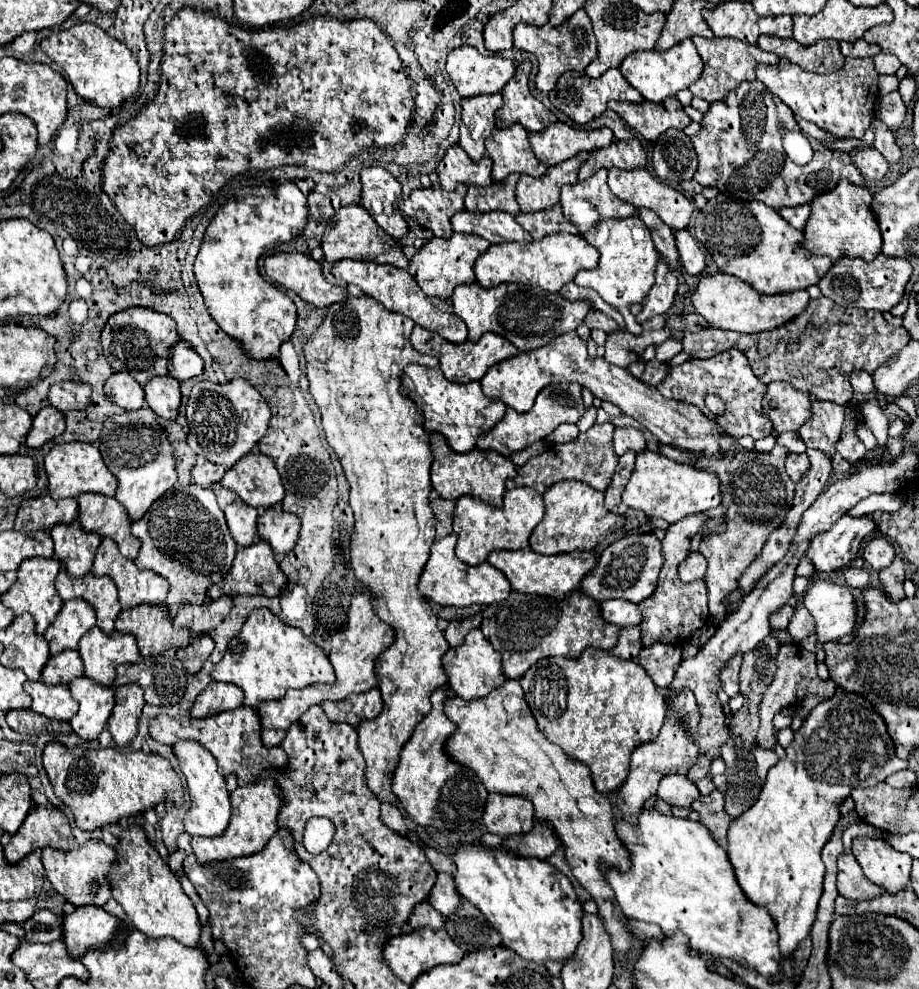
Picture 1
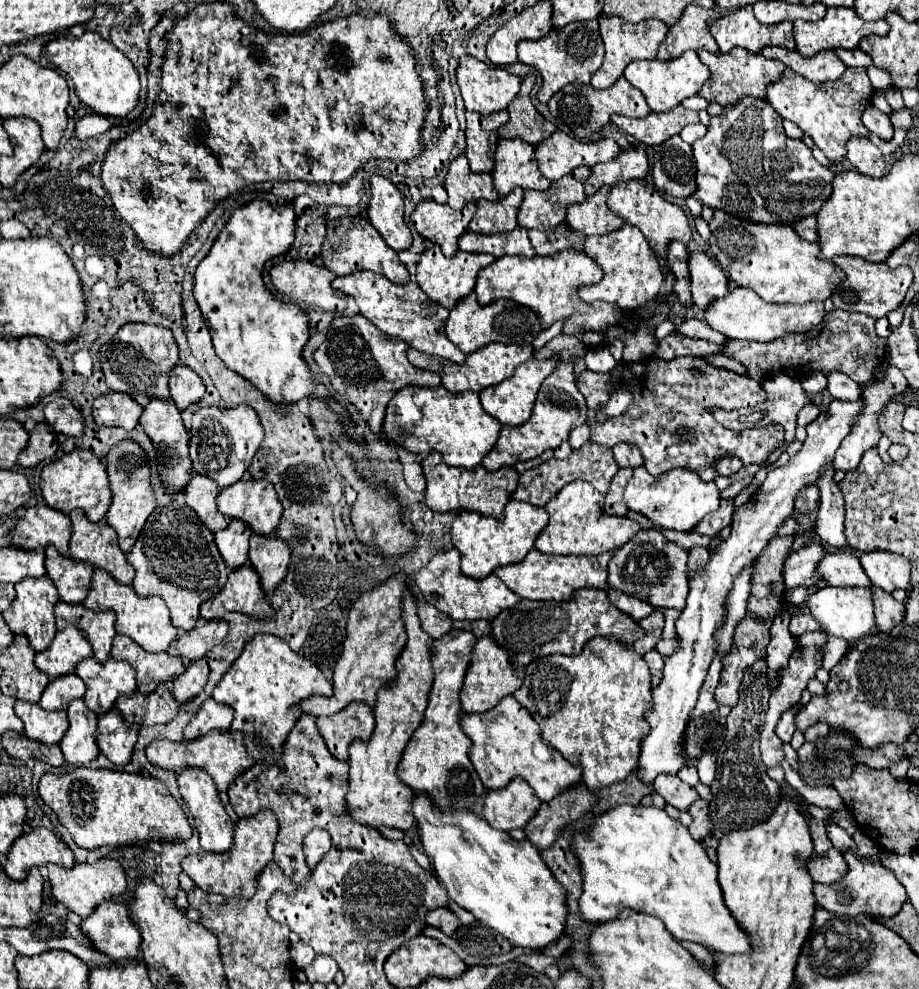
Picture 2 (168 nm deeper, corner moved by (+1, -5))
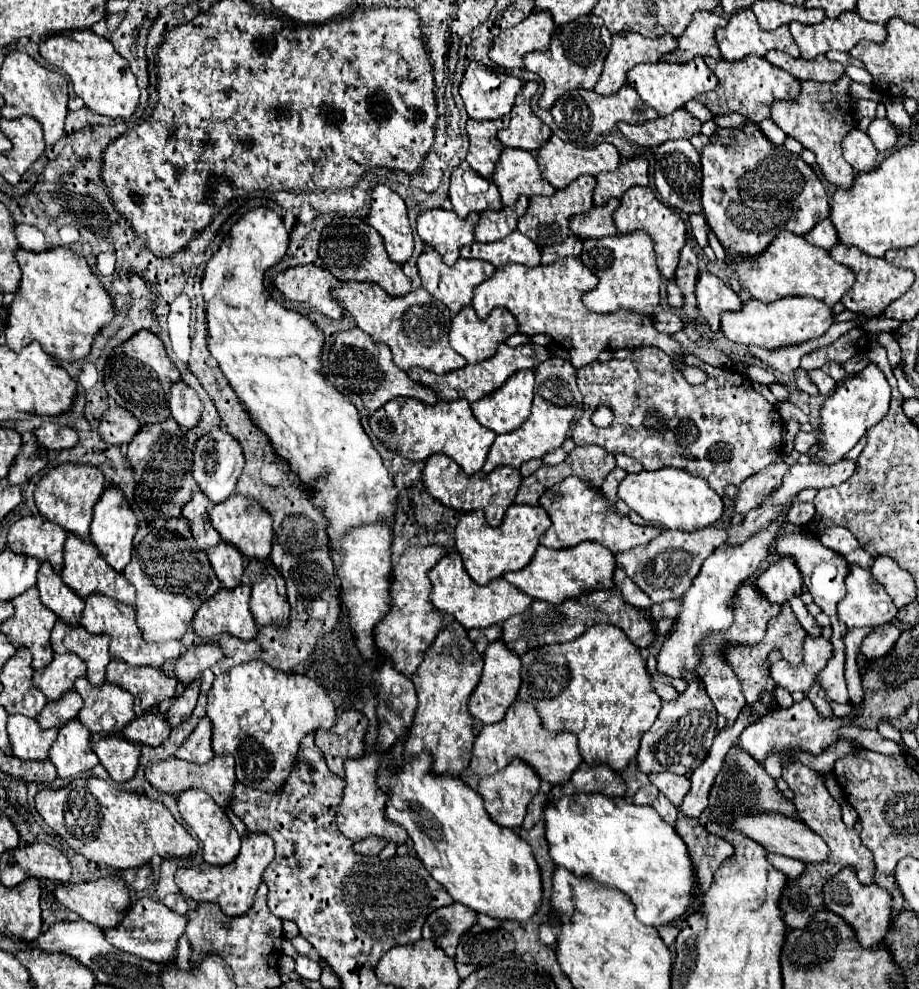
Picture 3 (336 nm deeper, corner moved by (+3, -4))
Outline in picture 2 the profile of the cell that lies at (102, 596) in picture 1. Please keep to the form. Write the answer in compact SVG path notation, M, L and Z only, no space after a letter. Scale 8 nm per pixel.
M57 603L55 605L57 629L67 625L77 627L93 645L93 655L99 663L105 663L111 655L111 641L115 637L115 623L109 611L89 611L83 603Z

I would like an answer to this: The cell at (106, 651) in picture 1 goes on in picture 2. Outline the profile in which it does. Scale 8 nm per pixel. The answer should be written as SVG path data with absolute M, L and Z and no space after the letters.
M89 657L85 663L77 665L75 673L87 685L87 693L83 697L87 707L97 715L107 713L121 693L131 695L137 689L133 667L129 667L129 663L117 663L117 659L109 659L109 663L97 663L97 659Z

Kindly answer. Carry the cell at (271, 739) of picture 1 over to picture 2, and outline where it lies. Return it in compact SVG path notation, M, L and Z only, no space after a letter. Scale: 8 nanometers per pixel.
M259 633L245 645L243 653L233 661L231 669L217 683L217 687L213 689L213 699L233 707L235 719L231 723L231 731L245 733L245 745L249 755L257 763L273 763L279 759L281 747L289 731L301 717L301 713L291 707L313 693L333 693L333 685L325 679L321 669L309 659L297 655L285 643L285 639Z

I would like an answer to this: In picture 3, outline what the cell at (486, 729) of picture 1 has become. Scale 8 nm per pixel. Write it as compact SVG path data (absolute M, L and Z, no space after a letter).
M517 700L505 714L505 718L497 724L489 724L481 730L481 734L475 740L473 756L471 756L471 768L479 776L489 776L507 766L513 758L523 758L527 764L535 768L535 772L541 776L541 780L549 784L565 784L571 780L571 774L579 768L581 754L577 748L577 738L571 732L563 734L547 734L539 722L539 712L535 706Z

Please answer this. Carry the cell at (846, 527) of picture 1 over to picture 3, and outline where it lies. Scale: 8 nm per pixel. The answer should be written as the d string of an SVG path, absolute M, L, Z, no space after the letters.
M781 558L755 580L755 588L763 594L763 598L767 598L767 602L785 604L801 594L803 580L797 566L789 558Z

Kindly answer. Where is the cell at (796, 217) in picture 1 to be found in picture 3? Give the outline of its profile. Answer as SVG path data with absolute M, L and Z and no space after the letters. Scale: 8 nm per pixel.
M827 218L827 220L819 222L819 226L815 226L811 232L807 232L803 238L813 246L819 246L823 250L831 250L831 246L837 244L837 230Z

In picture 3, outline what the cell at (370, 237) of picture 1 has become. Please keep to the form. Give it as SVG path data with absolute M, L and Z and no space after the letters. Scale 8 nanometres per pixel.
M355 216L335 218L323 230L319 258L323 262L323 268L335 274L335 278L341 282L373 282L391 296L403 296L411 292L411 280L403 274L401 266L387 258L387 250L383 250L383 240L379 234L375 234L375 230L371 230L365 220L359 220Z

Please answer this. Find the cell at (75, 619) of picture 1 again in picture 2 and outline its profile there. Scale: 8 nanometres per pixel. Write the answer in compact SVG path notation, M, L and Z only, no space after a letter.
M65 627L65 631L57 631L53 643L49 643L41 655L35 655L35 665L47 673L49 679L55 679L59 675L73 673L77 663L89 655L93 655L93 647L89 647L85 635L81 635L77 627Z

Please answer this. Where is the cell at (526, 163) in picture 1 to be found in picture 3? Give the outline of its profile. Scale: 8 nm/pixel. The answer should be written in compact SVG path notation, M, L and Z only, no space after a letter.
M505 148L495 164L493 182L501 192L505 206L513 206L519 196L553 196L555 188L541 176L537 160L527 150Z

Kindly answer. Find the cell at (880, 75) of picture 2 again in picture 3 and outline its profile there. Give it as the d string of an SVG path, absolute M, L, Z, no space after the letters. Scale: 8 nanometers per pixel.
M847 66L847 70L845 70L845 74L847 76L851 76L853 78L853 82L861 82L861 84L873 84L873 78L871 78L871 74L865 70L865 68L857 68L857 66Z

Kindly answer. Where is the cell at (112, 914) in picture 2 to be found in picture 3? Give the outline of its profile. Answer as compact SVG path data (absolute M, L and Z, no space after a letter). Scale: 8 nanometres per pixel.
M141 898L137 900L123 922L111 930L103 930L107 940L117 946L123 952L129 952L133 956L153 960L153 962L175 962L175 950L179 944L179 938L185 934L187 916L181 916L173 910L169 910L163 902L155 902L153 898Z

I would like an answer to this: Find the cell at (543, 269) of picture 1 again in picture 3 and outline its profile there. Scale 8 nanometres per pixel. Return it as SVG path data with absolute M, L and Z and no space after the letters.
M561 258L547 266L523 266L523 264L505 264L497 268L493 278L481 282L479 288L475 288L475 296L471 306L477 310L475 314L479 318L485 318L493 308L507 308L519 326L519 332L525 336L535 334L547 334L557 344L569 350L571 364L575 368L583 368L597 360L601 352L615 352L621 348L639 348L643 346L657 346L663 352L667 352L671 358L675 354L685 356L693 354L704 362L715 367L730 367L732 361L722 352L715 349L702 348L693 342L691 350L683 350L679 342L675 342L671 336L661 334L653 328L651 316L631 314L627 310L619 310L615 314L597 314L583 306L581 296L597 286L595 274L579 260L579 258Z

